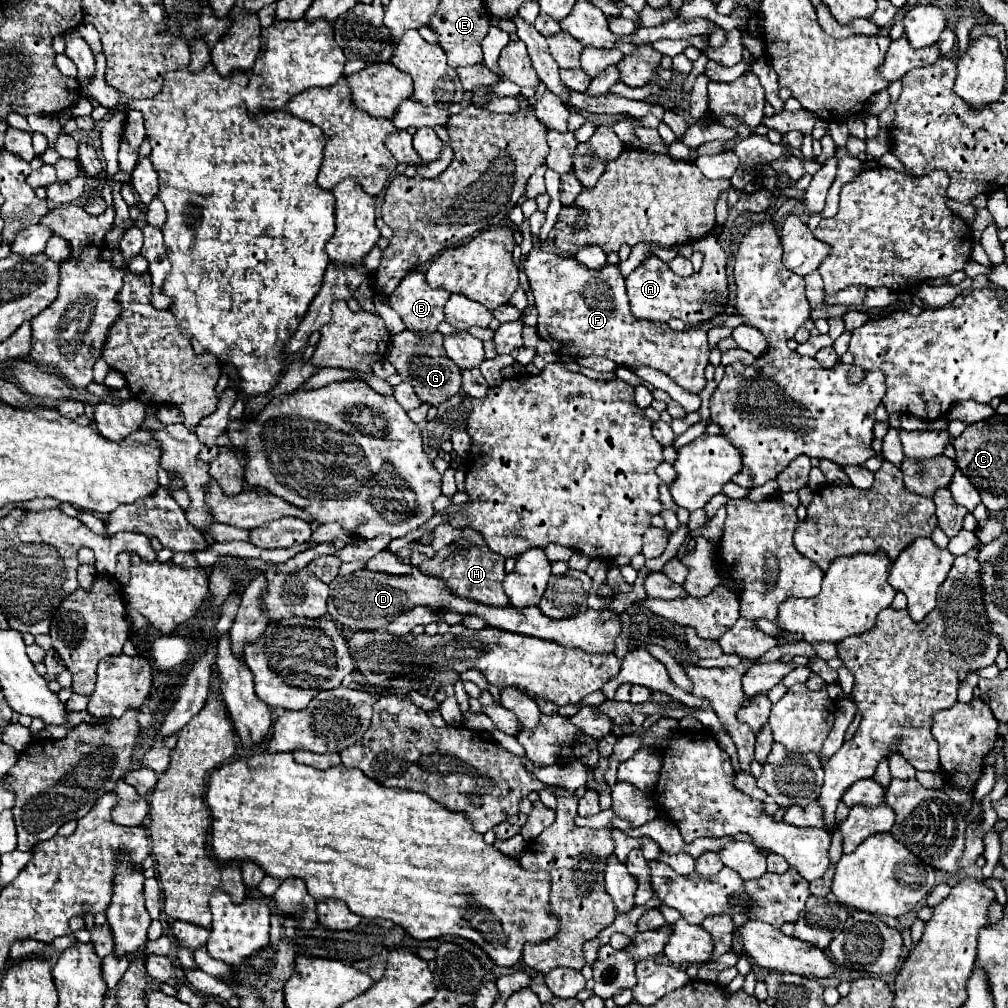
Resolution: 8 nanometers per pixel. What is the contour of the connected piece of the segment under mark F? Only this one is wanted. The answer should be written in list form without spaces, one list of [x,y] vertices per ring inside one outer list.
[[[533,248],[523,260],[523,272],[527,274],[535,306],[539,312],[537,332],[539,336],[551,344],[553,352],[559,356],[605,356],[617,364],[625,366],[651,366],[669,374],[679,386],[687,388],[689,392],[701,392],[705,386],[703,370],[709,364],[709,344],[707,332],[703,328],[689,328],[683,332],[673,332],[665,322],[655,320],[637,320],[629,310],[629,300],[625,292],[625,280],[617,266],[607,264],[601,270],[585,268],[585,264],[577,264],[573,258],[561,258],[551,252],[543,252],[541,248]]]

